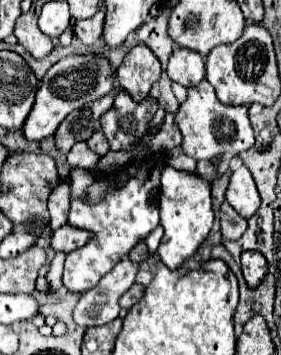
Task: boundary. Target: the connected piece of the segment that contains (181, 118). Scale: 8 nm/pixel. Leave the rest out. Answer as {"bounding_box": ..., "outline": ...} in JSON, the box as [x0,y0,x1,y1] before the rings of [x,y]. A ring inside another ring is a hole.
{"bounding_box":[175,80,253,176],"outline":[[[201,80],[197,86],[191,86],[187,92],[187,100],[179,106],[175,114],[175,124],[183,134],[183,150],[193,158],[215,158],[217,160],[217,176],[229,170],[229,160],[239,152],[253,146],[253,128],[247,116],[247,106],[225,106],[215,96],[215,88]]]}

